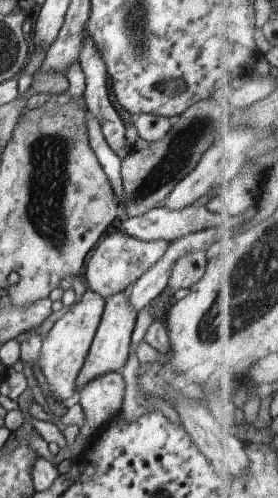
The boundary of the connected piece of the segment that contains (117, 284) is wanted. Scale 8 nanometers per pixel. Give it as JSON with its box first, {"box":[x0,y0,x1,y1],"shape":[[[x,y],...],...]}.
{"box":[81,227,171,299],"shape":[[[113,227],[96,243],[96,246],[85,259],[81,279],[87,289],[105,299],[114,293],[129,289],[151,266],[155,265],[156,261],[163,257],[170,244],[171,241],[166,239],[155,241],[136,240],[118,232]]]}

